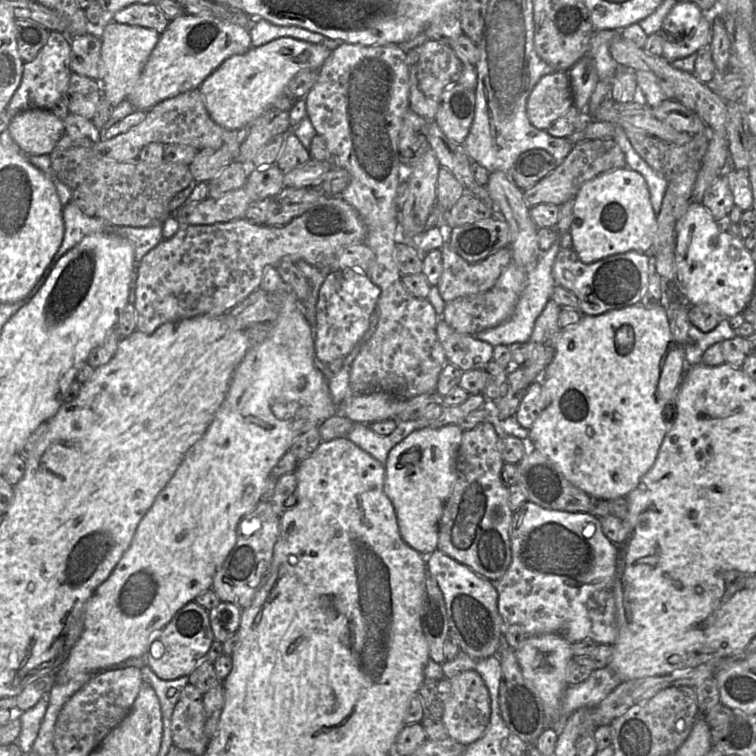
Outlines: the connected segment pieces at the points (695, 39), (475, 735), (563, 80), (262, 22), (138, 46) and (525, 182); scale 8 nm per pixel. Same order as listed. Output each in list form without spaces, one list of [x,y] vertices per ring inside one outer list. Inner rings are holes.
[[[677,2],[662,22],[662,57],[673,62],[711,43],[712,23],[693,2]]]
[[[475,670],[459,672],[449,679],[451,691],[448,699],[443,703],[443,723],[449,738],[469,745],[484,734],[490,720],[490,702],[487,688],[483,679]]]
[[[568,72],[544,75],[528,96],[526,113],[532,126],[547,130],[573,104]]]
[[[253,18],[248,28],[252,47],[259,47],[279,37],[291,37],[298,40],[321,43],[325,36],[298,26],[279,26],[262,18]]]
[[[112,21],[103,30],[101,40],[100,85],[112,107],[126,99],[137,82],[145,62],[158,42],[160,34],[149,28]]]
[[[535,148],[521,153],[513,168],[512,179],[521,190],[533,187],[557,166],[554,158],[545,150]]]

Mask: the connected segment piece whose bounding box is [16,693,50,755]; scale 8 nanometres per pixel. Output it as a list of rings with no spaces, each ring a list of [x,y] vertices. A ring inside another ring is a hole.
[[[45,693],[33,707],[25,712],[19,713],[21,730],[16,744],[25,755],[32,751],[32,746],[40,730],[49,700],[50,694]]]

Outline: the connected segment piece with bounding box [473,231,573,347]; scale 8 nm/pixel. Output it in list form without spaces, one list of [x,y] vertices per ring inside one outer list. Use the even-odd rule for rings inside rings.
[[[569,231],[565,232],[560,239],[557,234],[555,241],[550,248],[544,252],[541,252],[536,263],[527,270],[526,286],[519,297],[512,315],[498,326],[482,330],[473,336],[491,344],[493,347],[497,345],[509,346],[513,343],[527,343],[532,334],[535,321],[541,314],[549,299],[551,299],[553,289],[556,285],[552,274],[552,268],[556,255],[561,248],[572,247],[572,236]]]

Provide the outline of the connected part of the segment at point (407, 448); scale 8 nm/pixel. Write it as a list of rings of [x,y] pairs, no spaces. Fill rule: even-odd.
[[[458,424],[417,429],[395,445],[387,457],[384,493],[394,506],[402,539],[423,556],[428,556],[437,549],[439,522],[457,477],[456,461],[462,435],[463,430]]]

